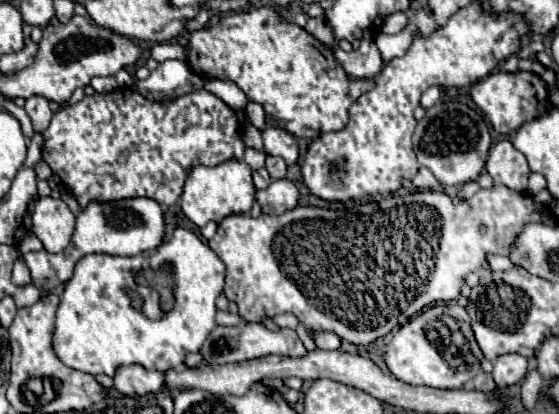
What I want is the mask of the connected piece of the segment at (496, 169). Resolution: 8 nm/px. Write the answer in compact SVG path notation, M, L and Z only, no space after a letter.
M500 140L490 148L486 170L496 184L504 184L514 192L526 192L528 186L528 162L510 140Z

